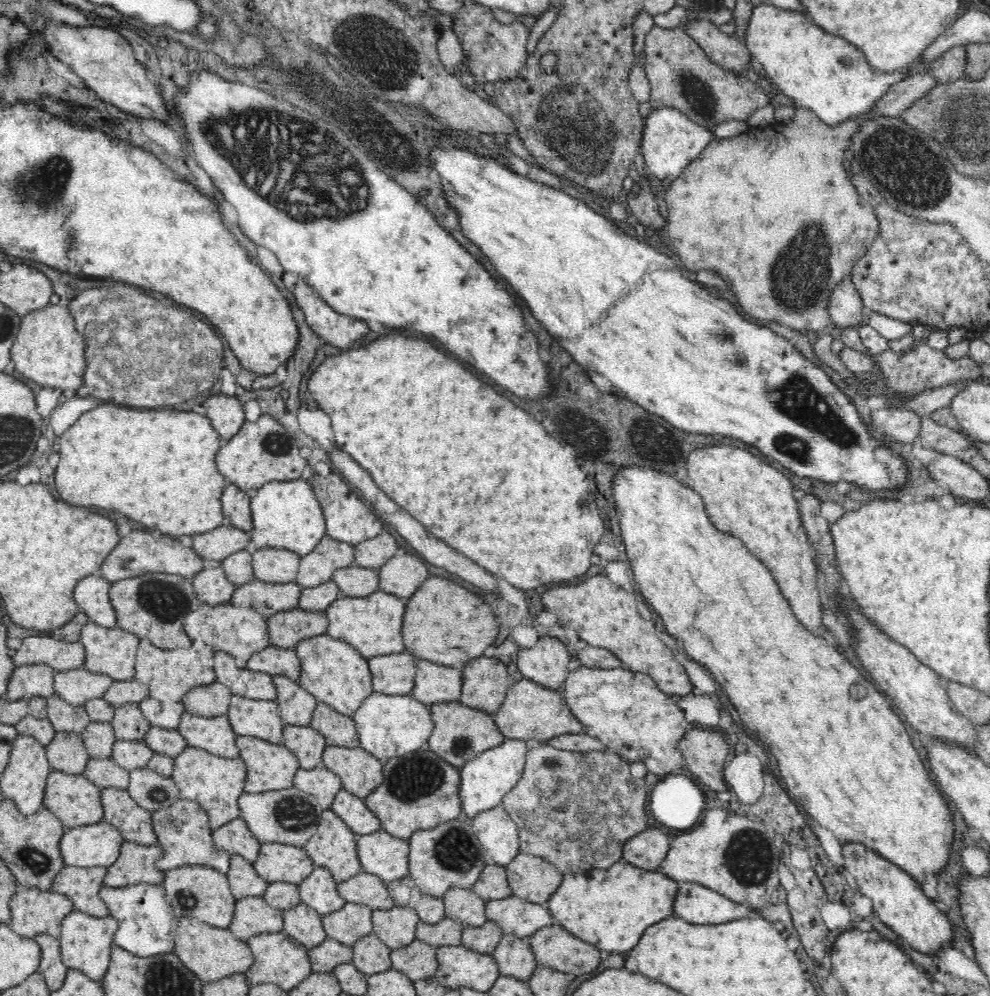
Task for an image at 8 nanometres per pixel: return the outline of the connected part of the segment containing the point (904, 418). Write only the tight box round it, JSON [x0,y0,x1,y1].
[869,405,921,443]

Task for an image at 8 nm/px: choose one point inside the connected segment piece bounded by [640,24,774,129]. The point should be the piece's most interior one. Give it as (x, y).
(681, 76)

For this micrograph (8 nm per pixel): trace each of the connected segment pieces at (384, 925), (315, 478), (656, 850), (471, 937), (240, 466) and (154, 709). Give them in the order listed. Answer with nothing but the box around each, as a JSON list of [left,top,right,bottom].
[[371,905,419,950],[308,473,384,545],[621,827,670,871],[462,920,503,955],[215,415,307,493],[138,696,185,730]]

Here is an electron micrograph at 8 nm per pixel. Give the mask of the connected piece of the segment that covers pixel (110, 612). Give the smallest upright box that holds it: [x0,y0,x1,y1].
[74,573,116,628]

